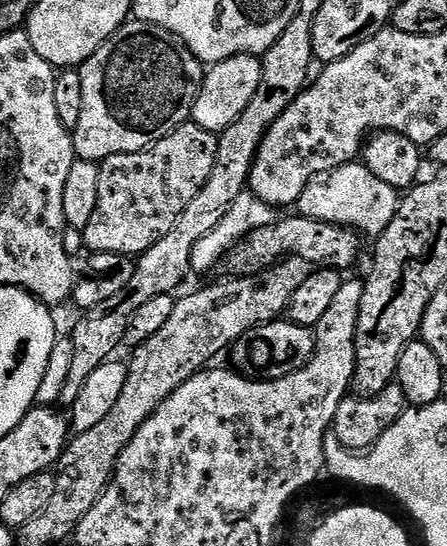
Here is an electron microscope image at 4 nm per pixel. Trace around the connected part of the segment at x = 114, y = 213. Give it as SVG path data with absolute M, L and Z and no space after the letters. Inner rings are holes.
M189 120L142 152L105 158L99 163L98 205L82 231L91 253L139 256L154 248L178 224L186 204L202 192L217 157L217 135Z

